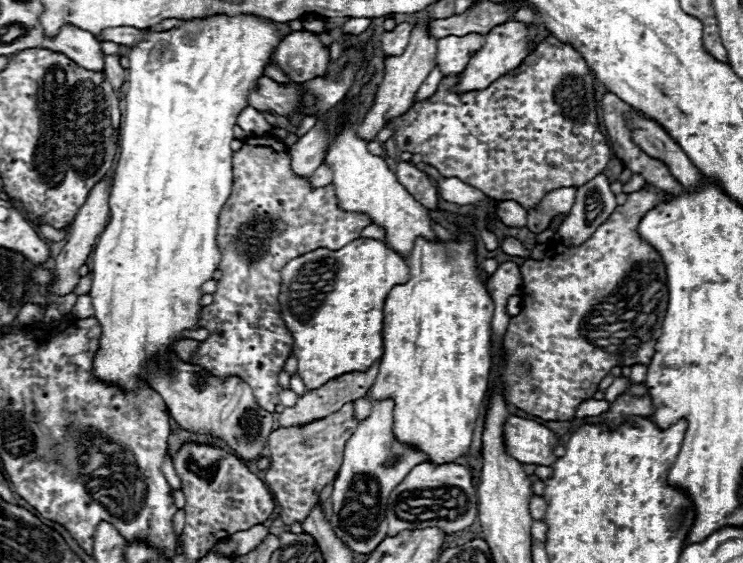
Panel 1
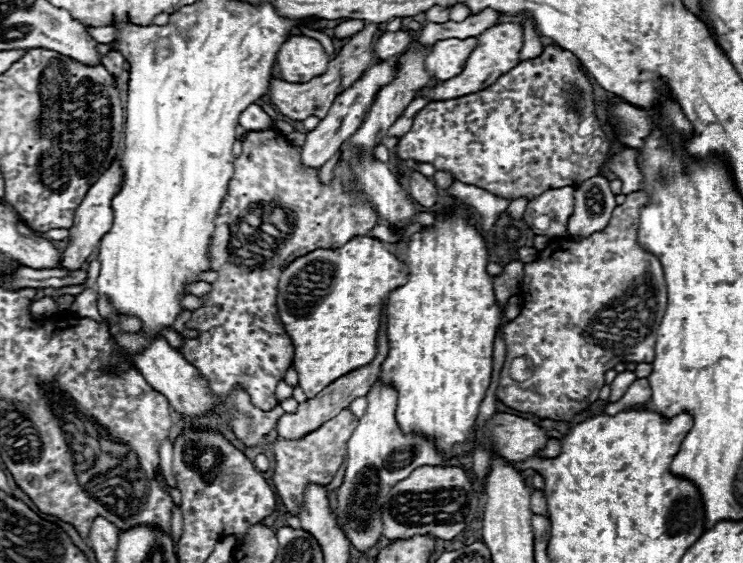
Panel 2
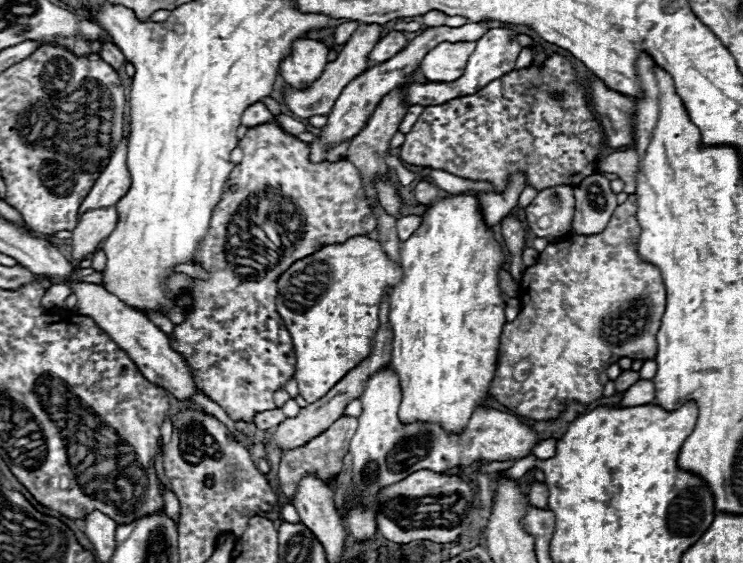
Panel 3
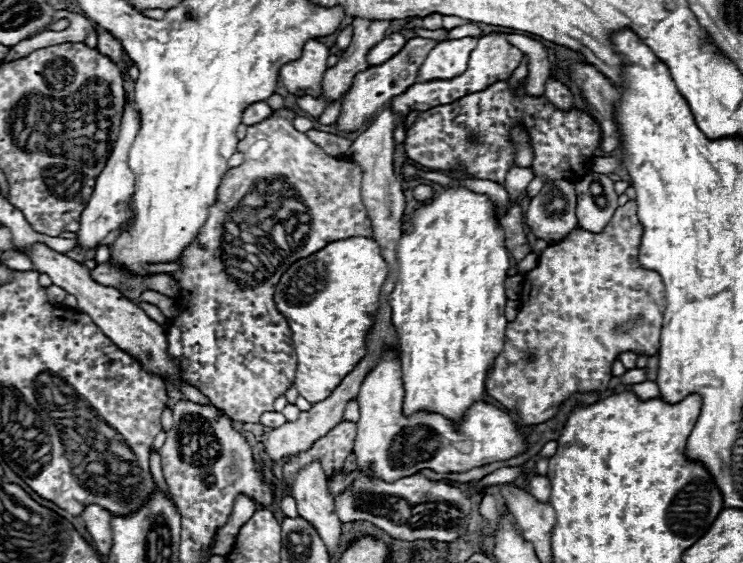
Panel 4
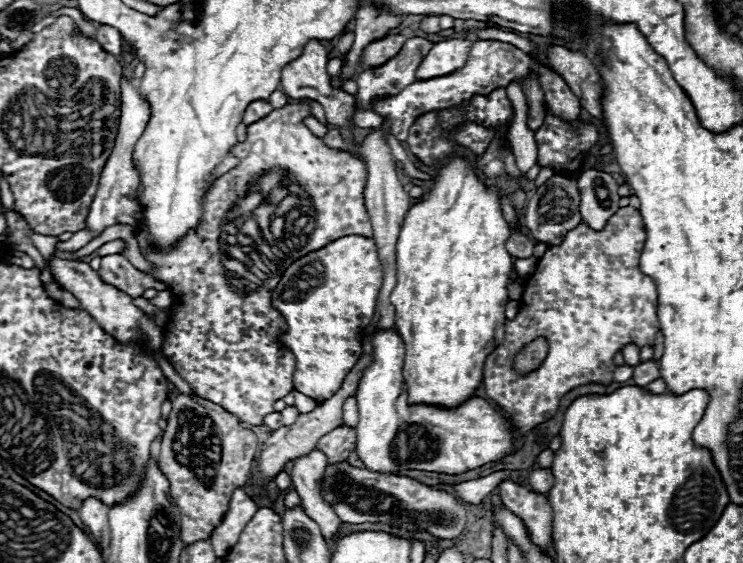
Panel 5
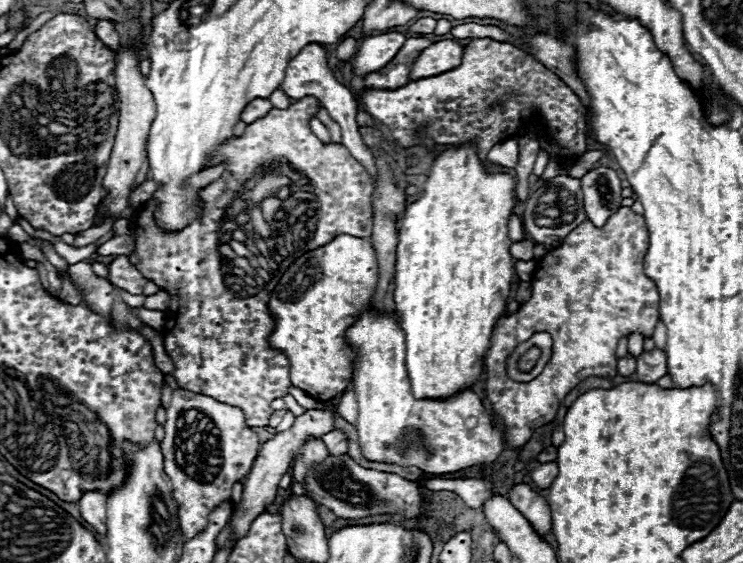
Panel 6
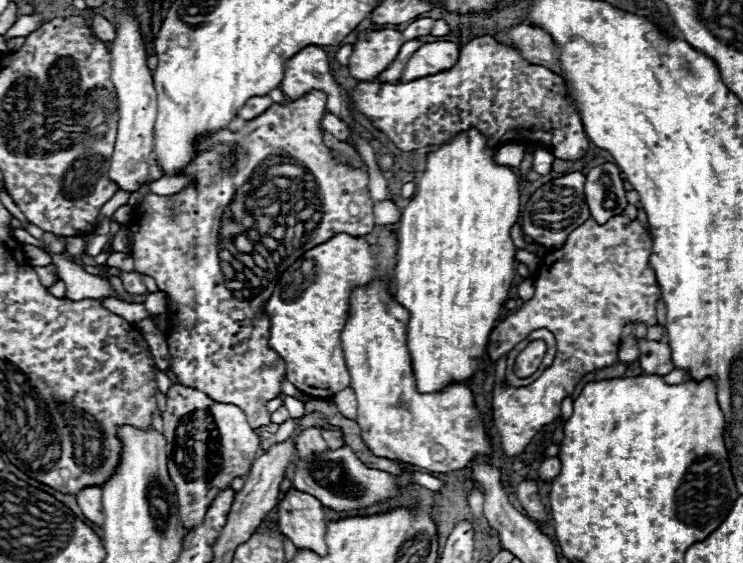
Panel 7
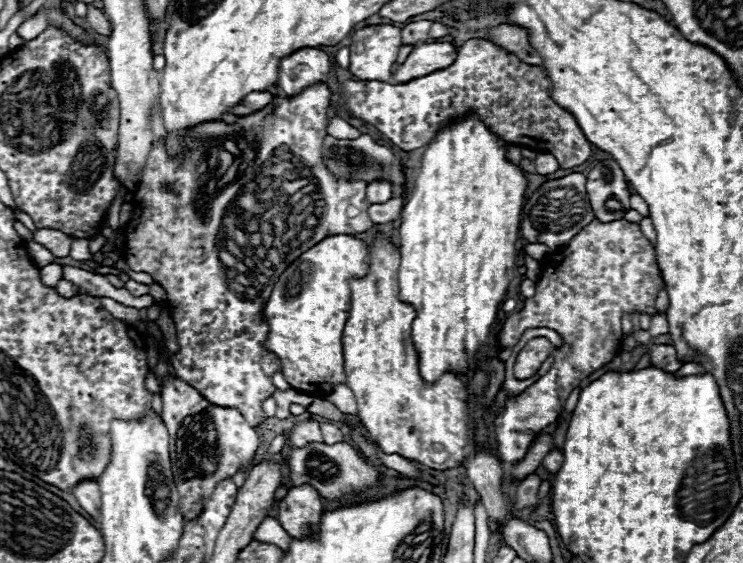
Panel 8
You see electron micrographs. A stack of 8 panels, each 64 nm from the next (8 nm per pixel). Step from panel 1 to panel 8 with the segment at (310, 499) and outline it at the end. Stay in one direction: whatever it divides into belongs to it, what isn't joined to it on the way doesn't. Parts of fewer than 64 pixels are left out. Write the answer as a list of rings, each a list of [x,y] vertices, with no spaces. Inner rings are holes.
[[[320,422],[320,432],[326,444],[334,444],[334,442],[342,442],[344,434],[340,428],[336,428],[332,422]]]

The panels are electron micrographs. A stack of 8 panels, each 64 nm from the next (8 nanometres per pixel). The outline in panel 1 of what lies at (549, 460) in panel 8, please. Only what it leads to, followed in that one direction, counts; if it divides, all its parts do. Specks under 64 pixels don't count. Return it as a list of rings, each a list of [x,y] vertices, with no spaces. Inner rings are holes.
[[[532,496],[530,500],[530,516],[534,520],[544,520],[544,514],[546,514],[546,500],[542,496]]]

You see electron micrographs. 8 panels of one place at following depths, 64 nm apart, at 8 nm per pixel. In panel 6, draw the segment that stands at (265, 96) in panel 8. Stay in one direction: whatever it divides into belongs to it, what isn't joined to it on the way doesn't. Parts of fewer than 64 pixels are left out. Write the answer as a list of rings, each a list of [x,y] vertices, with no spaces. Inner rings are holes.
[[[266,98],[266,100],[252,100],[252,102],[242,110],[240,120],[246,122],[246,124],[250,124],[250,122],[262,118],[262,116],[264,116],[266,112],[270,112],[270,110],[272,110],[272,102],[270,102],[268,98]]]

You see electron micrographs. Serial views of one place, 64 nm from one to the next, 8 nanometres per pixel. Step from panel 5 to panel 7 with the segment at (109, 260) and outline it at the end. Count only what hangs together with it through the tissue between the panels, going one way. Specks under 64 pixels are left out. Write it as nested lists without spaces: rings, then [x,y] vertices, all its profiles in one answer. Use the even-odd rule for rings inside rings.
[[[122,272],[120,278],[122,278],[122,282],[124,282],[128,294],[146,294],[146,292],[148,292],[146,286],[144,286],[144,282],[138,278],[136,272],[134,272],[134,274],[126,274],[126,272]]]

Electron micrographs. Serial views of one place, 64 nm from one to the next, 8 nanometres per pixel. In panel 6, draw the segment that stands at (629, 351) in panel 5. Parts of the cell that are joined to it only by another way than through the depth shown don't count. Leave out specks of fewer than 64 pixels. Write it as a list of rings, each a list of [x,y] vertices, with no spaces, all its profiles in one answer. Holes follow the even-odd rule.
[[[642,332],[630,334],[630,338],[628,338],[628,350],[630,350],[634,356],[640,356],[640,354],[642,354],[642,346],[644,346],[644,336],[642,336]]]

